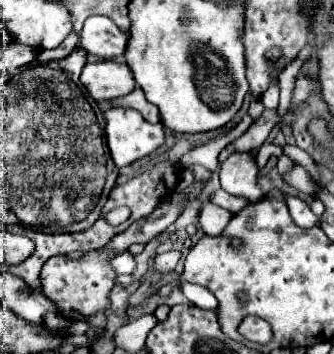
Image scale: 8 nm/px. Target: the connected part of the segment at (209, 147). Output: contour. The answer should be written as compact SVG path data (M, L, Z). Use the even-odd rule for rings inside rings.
M246 114L241 122L228 134L225 134L220 138L216 138L204 145L195 147L180 158L179 164L183 167L187 167L192 164L199 164L206 167L211 172L215 172L218 168L218 155L220 151L227 146L227 144L245 133L251 123L251 117Z

